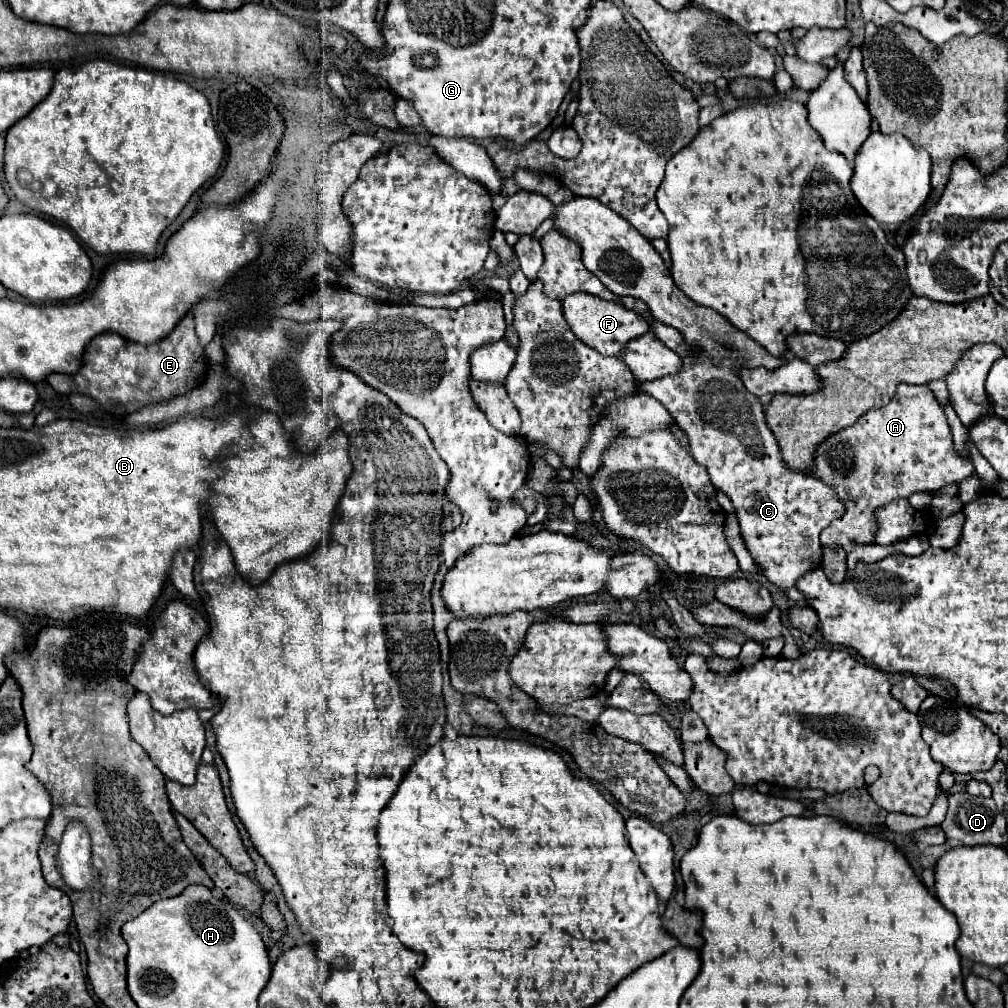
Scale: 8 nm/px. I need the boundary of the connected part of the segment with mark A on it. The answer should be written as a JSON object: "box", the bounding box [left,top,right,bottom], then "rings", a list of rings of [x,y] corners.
{"box":[804,382,974,554],"rings":[[[902,382],[886,406],[868,410],[852,426],[822,440],[804,474],[830,486],[846,506],[844,514],[820,532],[820,544],[850,554],[858,546],[876,544],[878,508],[896,498],[908,500],[916,492],[934,492],[948,482],[960,482],[972,476],[974,468],[956,452],[944,410],[932,390]]]}

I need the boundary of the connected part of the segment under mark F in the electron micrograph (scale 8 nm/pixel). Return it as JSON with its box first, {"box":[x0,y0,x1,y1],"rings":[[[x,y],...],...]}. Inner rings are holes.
{"box":[564,292,650,356],"rings":[[[576,292],[564,298],[564,318],[568,320],[572,332],[590,348],[598,350],[604,356],[622,356],[626,344],[632,338],[638,338],[650,330],[650,324],[634,310],[628,310],[618,300],[604,300],[594,294]]]}

